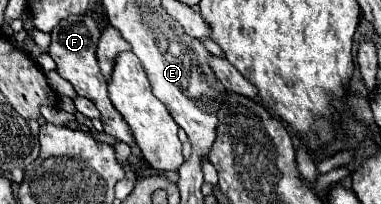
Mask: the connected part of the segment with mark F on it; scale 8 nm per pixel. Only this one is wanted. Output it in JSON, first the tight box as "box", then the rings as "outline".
{"box":[49,16,135,148],"outline":[[[69,16],[67,20],[61,20],[53,34],[51,34],[51,46],[49,46],[49,54],[51,58],[55,60],[57,64],[57,72],[59,76],[63,76],[67,82],[71,82],[71,86],[75,88],[75,92],[79,96],[85,96],[89,98],[97,110],[101,112],[101,122],[103,122],[103,132],[129,144],[131,148],[135,146],[135,138],[131,134],[131,128],[129,124],[123,120],[123,116],[113,108],[109,96],[107,96],[107,80],[103,78],[101,70],[99,70],[99,64],[97,64],[97,56],[95,56],[95,50],[97,50],[97,42],[99,42],[99,36],[101,36],[101,30],[97,28],[95,20],[91,16]]]}

